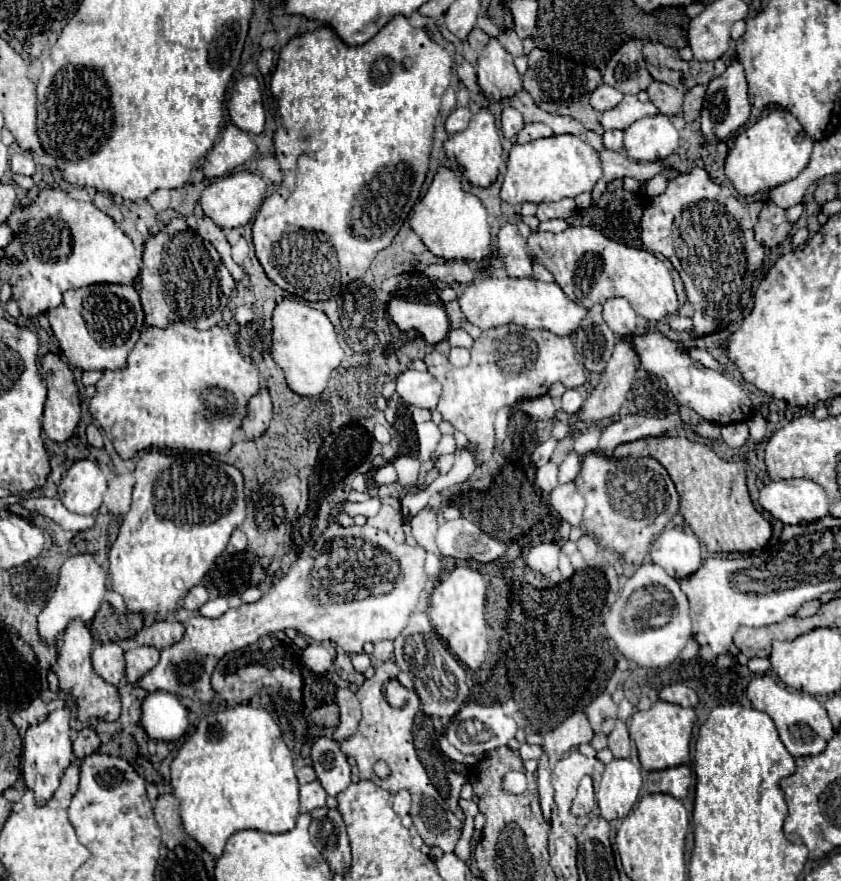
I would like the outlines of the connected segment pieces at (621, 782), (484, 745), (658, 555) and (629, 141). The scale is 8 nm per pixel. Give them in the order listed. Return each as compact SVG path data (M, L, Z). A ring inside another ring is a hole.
M613 759L605 765L605 773L597 791L601 817L607 821L625 817L641 791L641 767L629 759Z
M512 698L502 704L477 705L477 703L469 703L469 705L463 705L459 709L459 713L451 719L445 737L449 739L449 743L453 747L457 747L463 753L489 753L493 749L507 745L507 741L515 737L517 723L513 721L513 717L505 714L513 715L520 712L519 706Z
M679 527L665 529L651 547L651 559L673 579L689 577L701 565L699 539Z
M645 117L625 131L625 151L635 161L663 161L679 145L679 131L669 117Z

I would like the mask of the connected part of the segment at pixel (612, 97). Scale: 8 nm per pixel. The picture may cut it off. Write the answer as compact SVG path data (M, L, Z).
M601 85L593 95L591 95L591 107L597 111L609 111L621 103L623 95L617 89L611 89L609 85Z

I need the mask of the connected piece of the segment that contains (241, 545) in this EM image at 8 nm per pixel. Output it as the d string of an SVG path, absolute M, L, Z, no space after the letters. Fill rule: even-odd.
M235 529L231 539L229 539L229 545L227 545L227 551L229 553L239 553L247 547L247 539L245 539L245 533L241 529Z

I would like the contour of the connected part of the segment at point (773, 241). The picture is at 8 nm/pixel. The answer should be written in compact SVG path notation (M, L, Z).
M769 201L763 205L759 213L759 221L755 227L755 239L763 243L765 247L781 245L789 237L791 229L793 229L793 223L789 223L789 219L785 217L785 211L779 209L773 201Z

